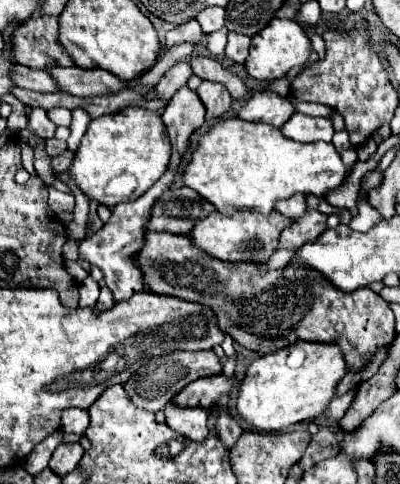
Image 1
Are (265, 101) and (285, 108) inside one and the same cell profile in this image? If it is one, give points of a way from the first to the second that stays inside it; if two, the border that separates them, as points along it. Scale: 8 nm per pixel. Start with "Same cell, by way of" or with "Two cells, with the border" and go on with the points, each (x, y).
Same cell, by way of (275, 108)

